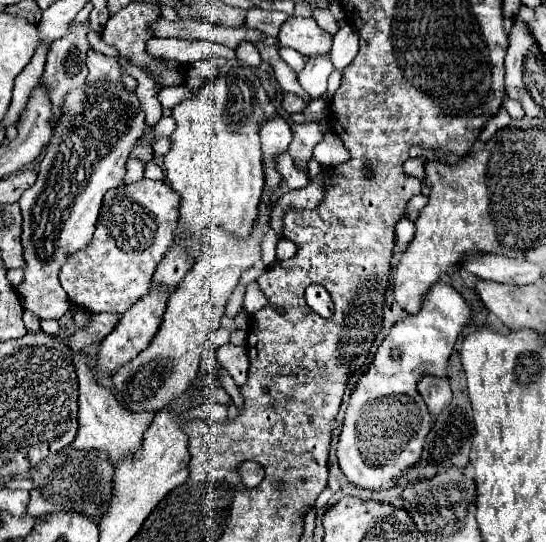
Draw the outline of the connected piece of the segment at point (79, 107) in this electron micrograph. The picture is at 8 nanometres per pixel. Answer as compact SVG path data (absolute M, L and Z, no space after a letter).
M88 50L86 64L90 70L86 88L74 90L70 92L70 96L66 96L66 112L62 120L58 120L50 144L46 146L46 154L40 162L36 184L28 188L20 198L20 208L24 216L22 246L26 268L24 282L16 288L16 292L20 296L22 306L34 312L38 318L62 318L68 312L70 300L58 282L58 272L66 262L66 256L70 256L70 252L76 252L78 248L84 248L90 242L90 236L94 234L94 224L98 220L98 210L102 206L102 198L108 190L122 186L128 156L136 140L144 132L144 112L140 108L136 94L128 94L122 88L122 70L116 58L100 56L98 52Z

